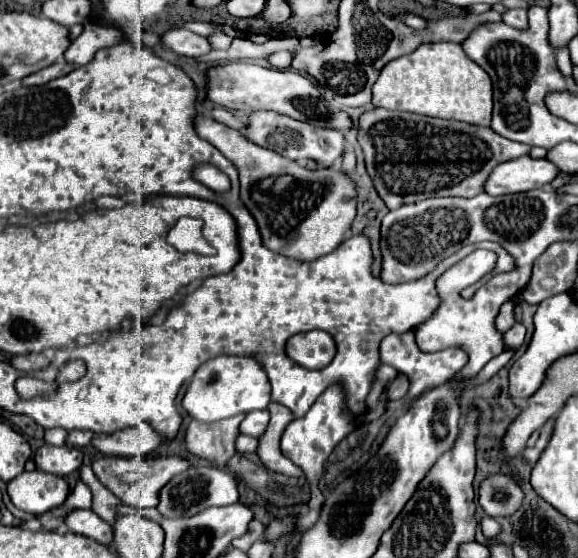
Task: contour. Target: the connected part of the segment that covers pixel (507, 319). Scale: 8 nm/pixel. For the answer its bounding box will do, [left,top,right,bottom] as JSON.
[494,300,516,332]

